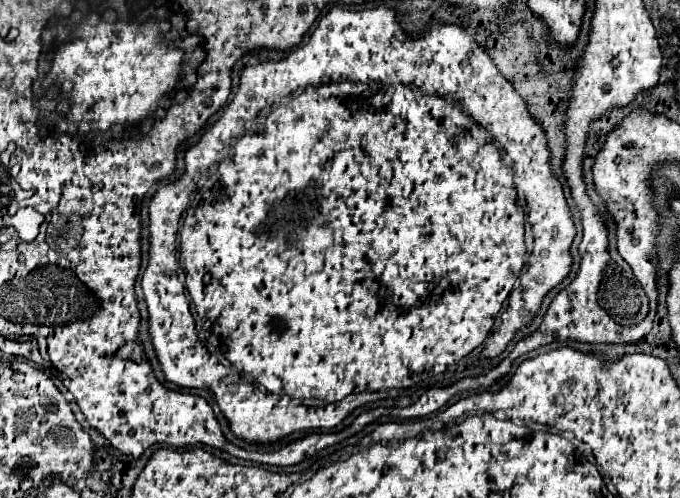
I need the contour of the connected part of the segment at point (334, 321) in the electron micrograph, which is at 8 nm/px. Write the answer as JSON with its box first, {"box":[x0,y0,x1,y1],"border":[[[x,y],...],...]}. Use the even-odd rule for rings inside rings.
{"box":[141,5,577,445],"border":[[[381,5],[381,7],[375,7],[375,9],[363,9],[363,11],[349,11],[349,9],[343,9],[343,7],[331,7],[331,9],[329,9],[329,11],[327,11],[327,13],[325,13],[325,15],[323,15],[323,17],[321,17],[321,21],[319,21],[319,25],[317,25],[317,27],[315,27],[315,31],[313,31],[313,35],[311,35],[311,39],[309,39],[309,41],[307,41],[307,43],[305,43],[305,45],[303,45],[303,47],[299,47],[299,49],[295,49],[295,51],[291,51],[291,53],[289,53],[289,55],[287,55],[287,57],[283,57],[283,59],[259,59],[259,57],[253,57],[253,59],[251,59],[251,61],[249,61],[249,63],[247,63],[247,65],[245,65],[245,67],[243,67],[243,71],[241,71],[241,83],[239,83],[239,91],[237,91],[237,93],[235,93],[235,97],[233,97],[233,101],[231,101],[231,103],[229,103],[229,105],[227,105],[227,107],[225,107],[225,111],[223,111],[223,115],[221,115],[221,119],[219,119],[219,121],[217,121],[217,123],[213,123],[213,127],[211,127],[211,129],[209,129],[209,131],[205,131],[205,133],[203,133],[203,137],[201,137],[201,139],[199,139],[199,141],[197,141],[197,143],[195,143],[195,145],[193,145],[193,147],[189,147],[189,149],[187,149],[187,151],[185,151],[185,171],[183,171],[183,177],[179,177],[179,179],[177,179],[177,181],[173,181],[173,183],[167,183],[167,185],[161,185],[161,187],[159,187],[159,189],[157,189],[157,193],[155,193],[155,195],[153,195],[153,199],[151,199],[151,203],[149,203],[149,265],[147,265],[147,269],[145,269],[145,273],[143,273],[143,279],[141,279],[141,287],[143,287],[143,297],[145,297],[145,303],[147,303],[147,313],[149,313],[149,315],[147,315],[147,323],[149,323],[149,337],[151,337],[151,343],[153,343],[153,349],[155,349],[155,355],[157,355],[157,359],[159,359],[159,363],[161,363],[161,369],[163,369],[163,375],[165,375],[165,379],[167,379],[167,381],[169,381],[169,383],[173,383],[173,385],[179,385],[179,387],[185,387],[185,389],[209,389],[209,391],[211,391],[211,393],[213,393],[213,397],[215,397],[215,401],[217,401],[217,405],[219,405],[219,409],[221,409],[221,413],[223,413],[223,417],[225,417],[225,419],[227,419],[227,423],[229,423],[229,427],[231,427],[231,431],[233,431],[233,435],[235,435],[235,437],[237,437],[237,439],[243,439],[243,441],[245,441],[245,443],[251,443],[251,445],[255,445],[255,443],[257,443],[257,445],[273,445],[273,443],[279,443],[279,441],[281,441],[281,439],[285,439],[285,437],[287,437],[287,435],[291,435],[291,433],[297,433],[297,431],[307,431],[307,429],[333,429],[333,427],[337,427],[337,425],[339,425],[339,423],[341,423],[341,421],[343,421],[343,419],[345,419],[345,417],[347,417],[347,415],[349,415],[349,413],[353,413],[353,411],[355,411],[355,409],[359,409],[359,407],[363,407],[363,405],[367,405],[367,403],[373,403],[373,401],[379,401],[379,399],[383,399],[383,393],[363,393],[363,391],[383,391],[383,389],[406,389],[406,390],[402,390],[402,393],[403,393],[403,395],[406,395],[406,396],[409,396],[409,397],[410,397],[410,398],[411,398],[411,393],[412,393],[412,392],[413,392],[413,390],[415,390],[415,389],[416,389],[416,388],[415,388],[415,385],[417,385],[417,383],[419,383],[419,381],[421,381],[421,375],[423,375],[423,373],[427,373],[427,371],[432,371],[432,372],[433,372],[433,374],[435,374],[435,375],[439,375],[439,373],[443,373],[443,371],[445,371],[445,369],[447,369],[447,367],[451,367],[451,365],[455,365],[455,363],[457,363],[457,361],[461,361],[461,359],[463,359],[463,357],[465,357],[465,355],[469,355],[469,353],[471,353],[471,351],[473,351],[473,349],[477,349],[477,347],[480,347],[480,348],[479,348],[479,349],[478,349],[478,350],[475,350],[475,357],[478,357],[478,358],[475,358],[475,363],[476,363],[476,362],[477,362],[477,361],[478,361],[478,360],[479,360],[479,358],[480,358],[480,357],[486,357],[486,358],[491,358],[491,359],[493,359],[493,358],[495,358],[495,357],[497,357],[497,355],[501,355],[501,353],[503,353],[503,351],[505,351],[505,347],[507,347],[507,345],[509,345],[509,341],[511,341],[511,339],[513,339],[513,337],[515,337],[515,333],[517,333],[517,329],[521,329],[521,327],[525,327],[525,325],[529,325],[529,323],[531,323],[531,321],[533,321],[533,317],[535,317],[535,315],[537,315],[537,311],[539,311],[539,307],[541,307],[541,301],[543,301],[543,297],[545,297],[545,295],[547,295],[547,293],[549,293],[549,291],[551,291],[551,289],[553,289],[553,287],[557,287],[557,285],[559,285],[559,283],[561,283],[561,281],[563,281],[563,279],[567,279],[567,275],[569,275],[569,271],[571,271],[571,265],[573,265],[573,259],[571,259],[571,253],[569,253],[569,249],[571,249],[571,243],[573,243],[573,239],[575,239],[575,233],[577,233],[577,231],[575,231],[575,223],[573,223],[573,219],[571,219],[571,211],[569,211],[569,205],[567,205],[567,201],[565,201],[565,195],[563,195],[563,183],[561,183],[561,181],[559,181],[559,179],[557,179],[557,177],[555,177],[555,173],[553,173],[553,171],[551,171],[551,154],[550,154],[550,151],[549,151],[549,148],[548,148],[548,146],[547,146],[547,140],[546,140],[546,138],[545,138],[545,135],[544,135],[544,131],[545,131],[545,129],[543,129],[543,125],[541,125],[541,123],[537,123],[537,121],[535,121],[535,119],[533,119],[533,117],[531,117],[531,113],[529,113],[529,111],[527,111],[527,101],[525,101],[525,99],[523,99],[523,97],[521,97],[521,95],[519,95],[519,93],[517,93],[517,91],[515,91],[515,87],[513,87],[513,85],[511,85],[511,83],[509,83],[509,81],[507,81],[507,79],[505,79],[505,77],[503,77],[503,75],[501,75],[501,71],[499,71],[499,69],[497,69],[497,65],[495,65],[495,63],[493,63],[493,61],[491,61],[491,57],[489,57],[489,55],[487,55],[487,51],[485,51],[485,49],[483,49],[483,47],[481,47],[481,45],[479,45],[479,43],[477,43],[477,41],[475,41],[475,37],[473,37],[473,35],[469,35],[469,33],[467,33],[467,31],[465,31],[465,29],[463,29],[463,27],[459,27],[459,25],[455,25],[455,23],[443,23],[443,21],[435,21],[435,25],[433,25],[433,21],[429,21],[429,25],[427,25],[427,33],[425,33],[425,35],[421,35],[421,37],[417,37],[417,39],[413,39],[413,37],[409,37],[409,35],[407,35],[407,31],[405,31],[405,29],[403,29],[403,27],[401,27],[401,23],[399,23],[399,19],[397,19],[397,15],[399,15],[399,13],[397,13],[397,9],[389,9],[389,7],[383,7],[383,5]],[[451,83],[457,83],[457,85],[456,85],[456,86],[455,86],[455,85],[454,85],[454,86],[453,86],[453,87],[454,87],[454,88],[456,88],[456,91],[455,91],[455,93],[449,93],[449,91],[450,91],[450,90],[448,90],[448,88],[449,88],[449,87],[451,87]],[[442,90],[443,90],[443,91],[447,91],[447,99],[457,99],[457,101],[461,101],[461,105],[463,105],[463,107],[465,107],[465,109],[467,109],[467,113],[469,113],[469,115],[471,115],[471,117],[473,117],[473,119],[475,119],[475,121],[477,121],[477,123],[479,123],[479,125],[481,125],[481,127],[479,127],[479,125],[477,125],[477,123],[475,123],[475,121],[473,121],[473,119],[467,119],[467,115],[463,115],[463,111],[459,111],[459,107],[455,107],[455,103],[447,103],[447,99],[439,99],[439,93],[437,93],[437,91],[442,91]],[[483,127],[485,127],[485,129],[489,129],[489,131],[491,131],[491,135],[493,135],[493,139],[495,139],[495,143],[497,143],[497,145],[499,145],[499,147],[501,147],[501,149],[503,149],[503,151],[505,151],[505,153],[507,153],[507,155],[509,155],[509,157],[511,157],[511,159],[513,159],[513,177],[515,177],[515,183],[513,183],[513,177],[511,177],[511,169],[509,169],[509,167],[505,167],[505,165],[503,165],[503,161],[501,161],[501,155],[499,155],[499,147],[497,147],[497,145],[495,145],[495,143],[491,143],[491,135],[487,135],[487,131],[483,131]],[[517,191],[518,191],[518,192],[524,192],[524,195],[525,195],[525,199],[527,199],[527,207],[529,207],[529,217],[527,217],[527,223],[529,223],[529,225],[531,225],[531,227],[533,227],[533,233],[535,233],[535,247],[533,247],[533,251],[531,251],[531,257],[529,257],[529,251],[527,251],[527,247],[525,247],[525,239],[523,239],[523,235],[525,235],[525,209],[523,209],[523,207],[521,207],[521,203],[519,203],[519,197],[517,197]],[[177,229],[179,229],[179,259],[181,259],[181,269],[183,269],[183,273],[185,273],[185,285],[183,285],[183,283],[181,283],[181,279],[179,279],[179,275],[177,275],[177,273],[175,273],[175,271],[173,271],[173,263],[177,263]],[[527,259],[529,259],[529,271],[527,271],[527,273],[525,273],[525,275],[521,275],[521,269],[523,269],[523,267],[525,267],[525,263],[527,263]],[[187,293],[189,293],[189,297],[191,297],[191,305],[193,305],[193,309],[195,309],[195,313],[197,313],[197,329],[195,329],[195,321],[193,321],[193,315],[191,315],[191,309],[189,309],[189,297],[187,297]],[[505,301],[507,301],[507,309],[505,309],[505,311],[503,311],[503,313],[501,313],[501,325],[499,325],[499,329],[497,329],[497,331],[495,331],[495,335],[491,335],[491,337],[489,337],[489,331],[491,331],[491,329],[493,329],[493,323],[495,323],[495,317],[497,317],[497,313],[499,313],[499,311],[501,311],[501,309],[503,309],[503,305],[505,305]],[[197,331],[199,331],[199,337],[201,337],[201,339],[203,339],[203,341],[205,341],[205,345],[207,345],[207,347],[209,347],[209,351],[213,351],[213,353],[217,353],[217,355],[223,355],[223,357],[225,357],[225,359],[227,359],[227,361],[229,361],[229,363],[231,363],[231,365],[233,365],[233,367],[235,367],[235,369],[237,369],[237,371],[239,371],[239,373],[243,373],[243,375],[245,375],[245,377],[247,377],[247,379],[249,379],[249,381],[251,381],[251,383],[249,383],[249,381],[247,381],[247,379],[245,379],[245,377],[243,377],[243,375],[239,375],[239,373],[237,373],[237,371],[235,371],[235,369],[233,369],[233,367],[223,367],[223,365],[221,365],[221,363],[219,363],[219,361],[217,361],[217,355],[213,355],[213,353],[209,353],[209,351],[207,351],[207,347],[205,347],[205,345],[203,345],[203,343],[201,343],[201,341],[199,341],[199,337],[197,337]],[[313,335],[317,335],[317,337],[319,337],[319,341],[317,341],[317,343],[309,343],[309,337],[313,337]],[[269,393],[277,393],[277,395],[287,395],[287,397],[291,397],[291,399],[321,399],[321,401],[325,401],[325,403],[331,403],[331,405],[325,405],[325,411],[323,411],[323,409],[309,409],[309,407],[305,407],[305,405],[301,405],[301,403],[297,403],[297,401],[293,401],[293,403],[289,403],[289,405],[285,405],[285,397],[277,397],[277,395],[269,395]]]}

